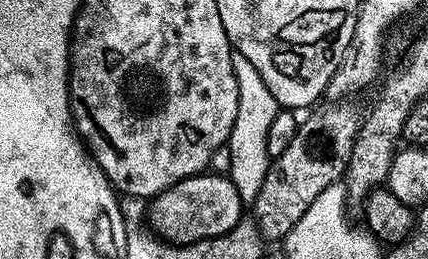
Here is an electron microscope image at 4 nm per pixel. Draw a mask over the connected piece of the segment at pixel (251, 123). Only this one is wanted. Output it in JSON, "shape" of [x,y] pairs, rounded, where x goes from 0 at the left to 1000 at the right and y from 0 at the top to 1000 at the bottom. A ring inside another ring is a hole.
{"shape":[[[549,197],[540,201],[542,270],[549,278],[551,324],[558,340],[558,417],[551,421],[549,479],[535,514],[530,583],[535,579],[535,656],[530,680],[549,710],[565,792],[586,795],[603,764],[605,730],[629,656],[631,606],[624,587],[624,510],[631,506],[633,467],[647,444],[652,405],[624,340],[596,255]]]}

